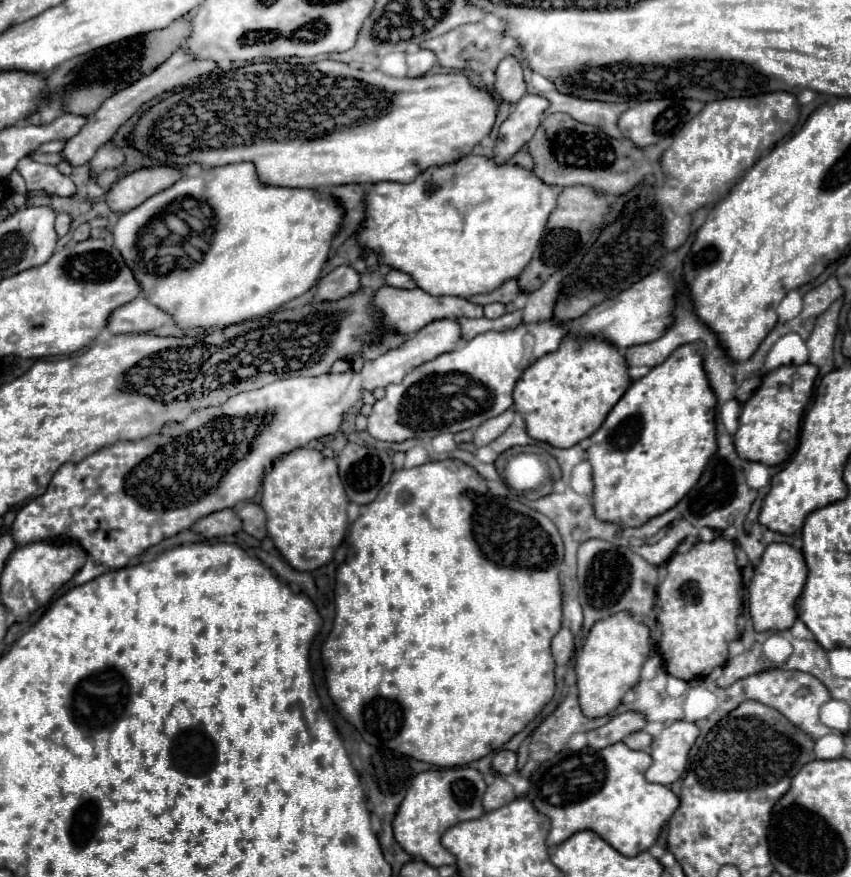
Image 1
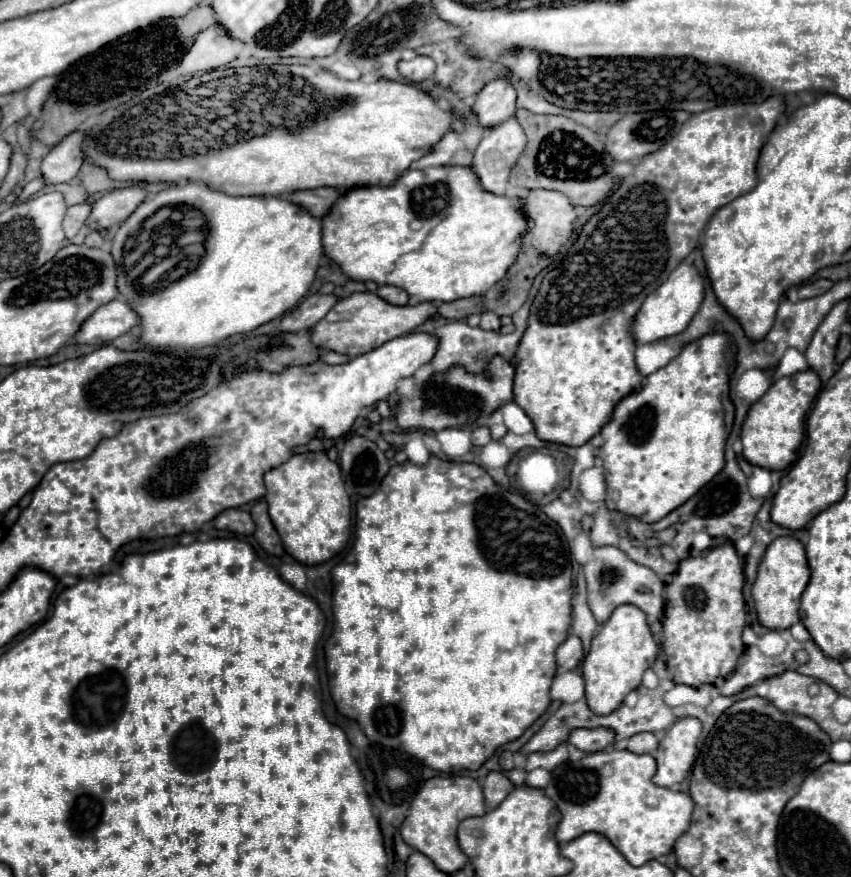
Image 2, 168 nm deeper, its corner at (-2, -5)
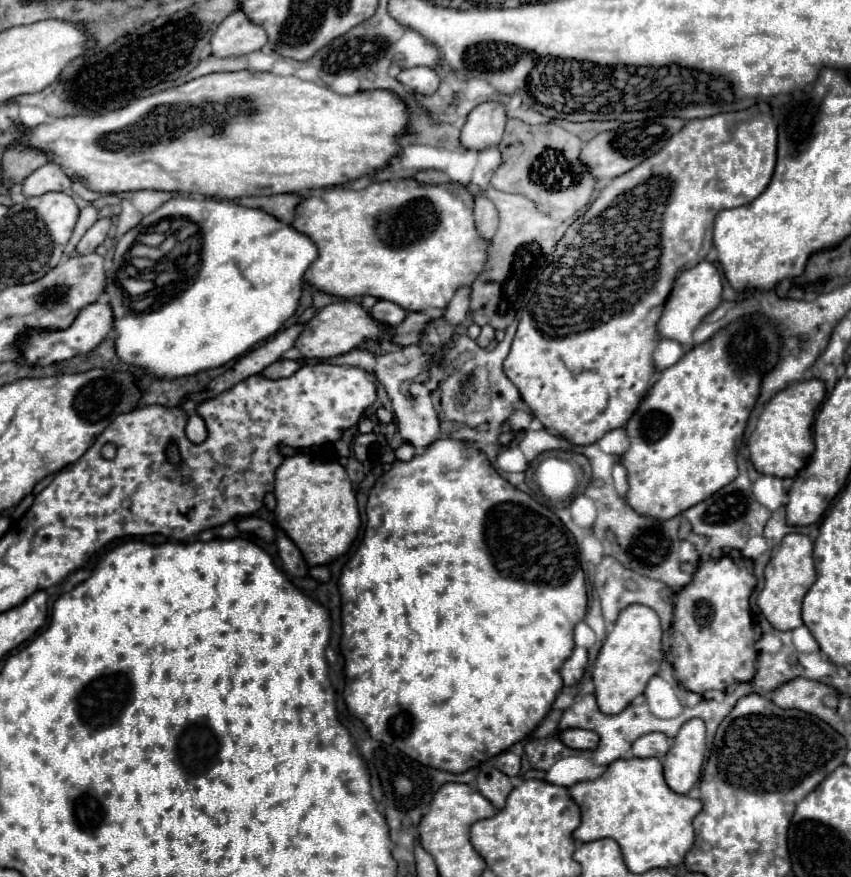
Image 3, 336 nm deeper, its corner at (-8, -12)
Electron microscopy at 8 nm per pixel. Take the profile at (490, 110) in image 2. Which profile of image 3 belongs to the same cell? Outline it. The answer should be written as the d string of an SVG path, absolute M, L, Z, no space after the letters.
M488 101L474 107L460 133L460 147L470 151L484 151L500 143L506 125L506 113L500 103Z

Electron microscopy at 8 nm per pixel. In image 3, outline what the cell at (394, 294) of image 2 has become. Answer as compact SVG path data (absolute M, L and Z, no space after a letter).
M378 301L372 309L370 309L370 315L374 321L378 321L380 325L388 327L388 329L394 329L398 323L402 323L402 319L406 317L406 311L400 309L396 303L390 303L390 301Z

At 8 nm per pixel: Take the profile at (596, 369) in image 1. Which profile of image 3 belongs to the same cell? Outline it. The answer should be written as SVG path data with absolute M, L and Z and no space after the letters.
M758 101L756 105L752 105L744 111L718 113L718 115L712 115L706 119L692 119L678 133L674 133L660 151L656 151L654 155L644 159L632 171L612 179L600 191L600 195L588 207L588 211L584 215L580 215L568 227L564 237L558 241L556 251L552 253L552 261L546 265L546 269L540 275L536 293L532 295L532 299L528 301L528 305L520 317L512 349L504 361L506 377L518 387L522 401L532 409L534 417L540 419L546 429L556 431L560 437L564 437L576 445L590 445L590 443L596 443L604 433L626 425L626 421L636 411L642 397L646 395L650 379L656 371L652 355L660 343L660 337L656 333L656 325L658 325L658 319L662 317L662 311L656 311L656 309L664 307L666 297L672 291L674 279L682 271L698 265L712 249L712 223L714 223L716 213L722 209L734 209L734 207L740 207L740 205L754 201L768 187L772 173L774 173L774 163L776 163L776 121L774 121L770 105L766 101Z

